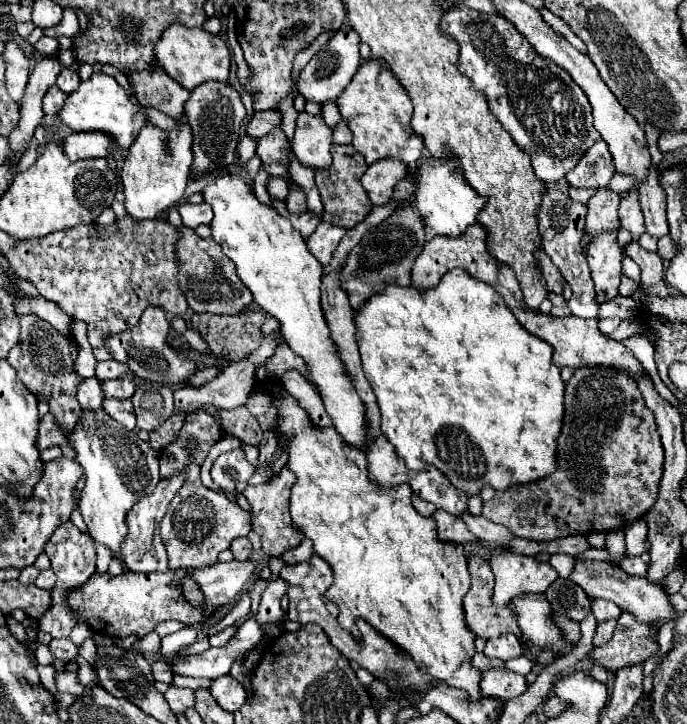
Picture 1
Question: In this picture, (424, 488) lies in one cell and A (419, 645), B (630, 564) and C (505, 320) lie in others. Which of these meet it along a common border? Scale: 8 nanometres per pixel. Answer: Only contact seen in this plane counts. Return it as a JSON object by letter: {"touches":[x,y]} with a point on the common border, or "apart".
{"A":{"touches":[410,486]},"B":"apart","C":{"touches":[444,478]}}

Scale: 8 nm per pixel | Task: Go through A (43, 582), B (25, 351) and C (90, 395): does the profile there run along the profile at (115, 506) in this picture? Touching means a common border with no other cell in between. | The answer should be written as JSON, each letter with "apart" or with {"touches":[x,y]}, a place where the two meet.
{"A":"apart","B":{"touches":[75,422]},"C":{"touches":[92,411]}}

